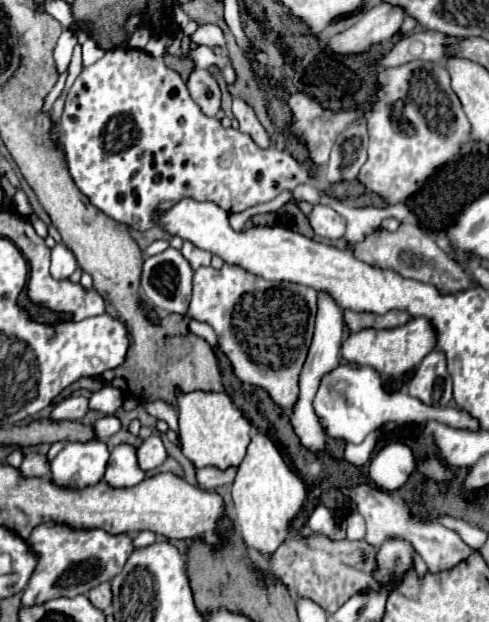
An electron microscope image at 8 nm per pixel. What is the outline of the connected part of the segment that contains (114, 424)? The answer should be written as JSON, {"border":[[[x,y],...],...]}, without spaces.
{"border":[[[106,416],[106,418],[98,420],[92,428],[94,428],[94,432],[96,432],[98,438],[108,440],[110,436],[114,436],[116,432],[122,430],[122,422],[120,422],[120,418],[116,418],[116,416]]]}

